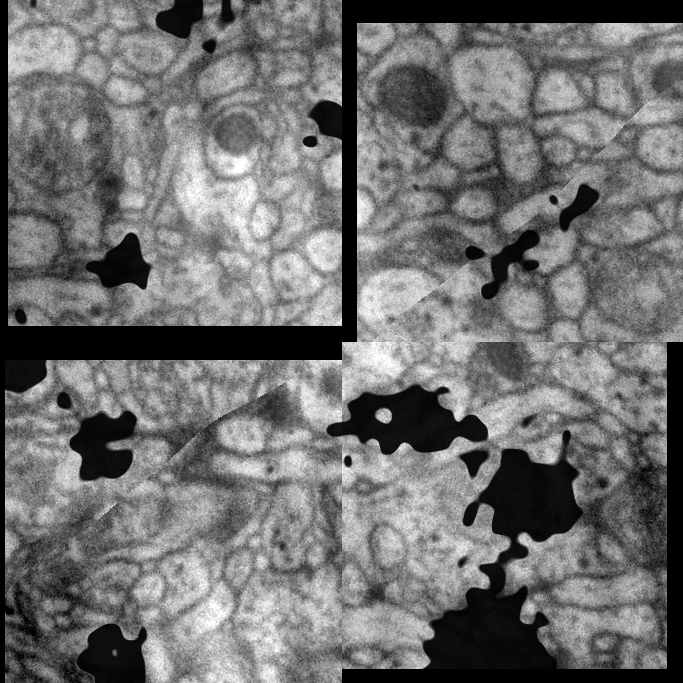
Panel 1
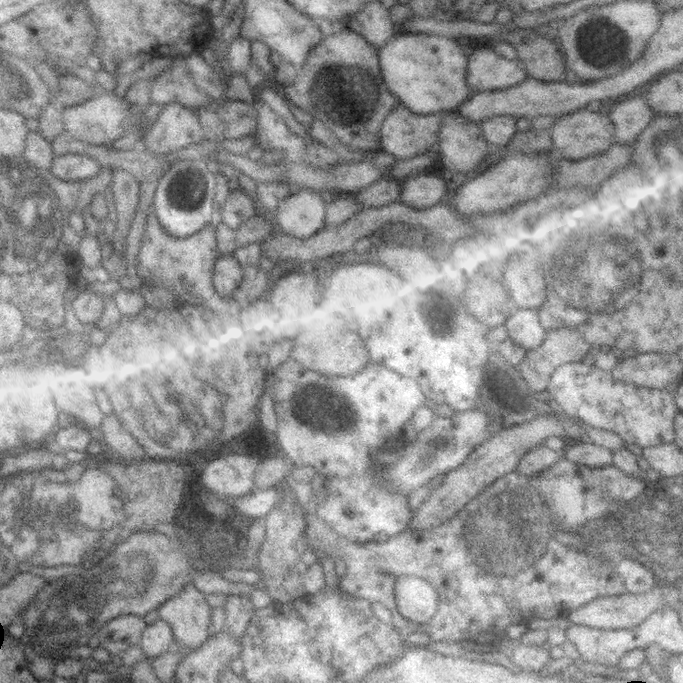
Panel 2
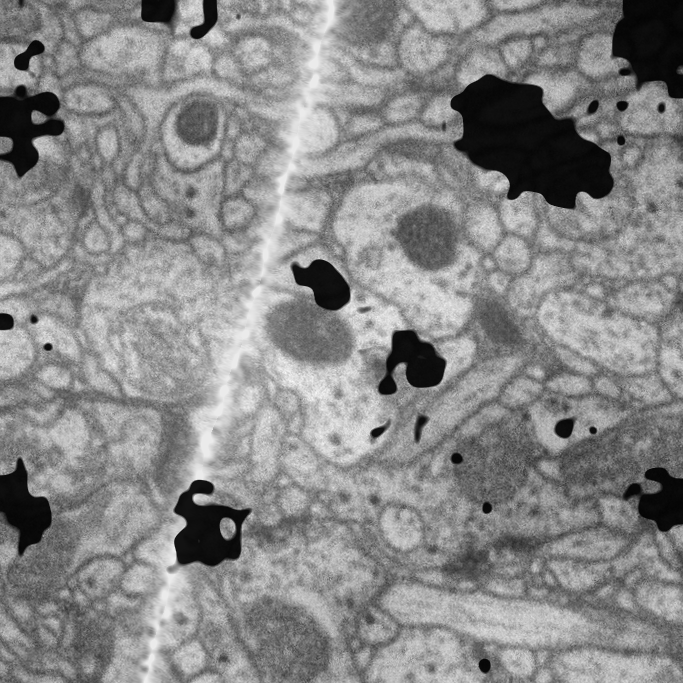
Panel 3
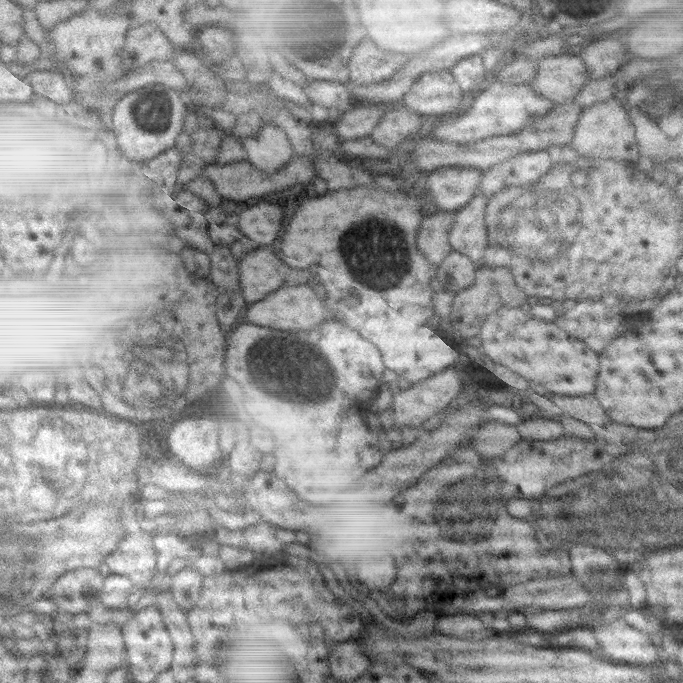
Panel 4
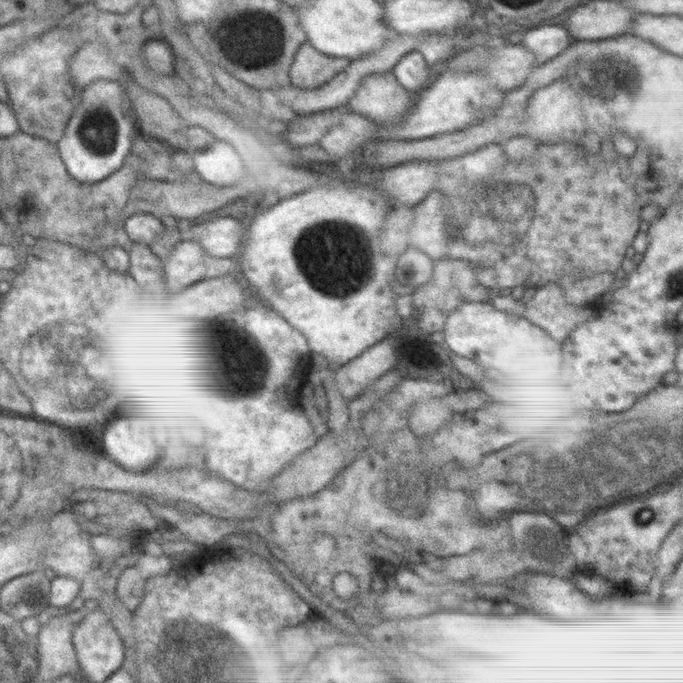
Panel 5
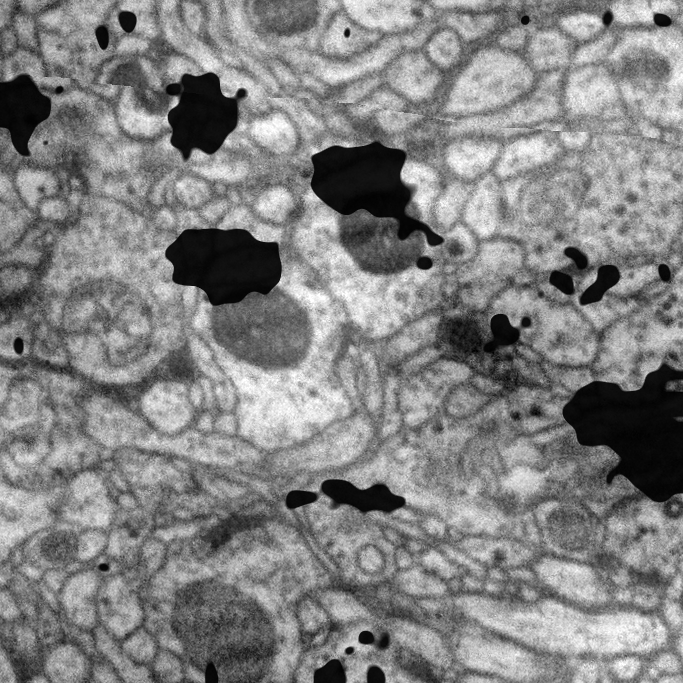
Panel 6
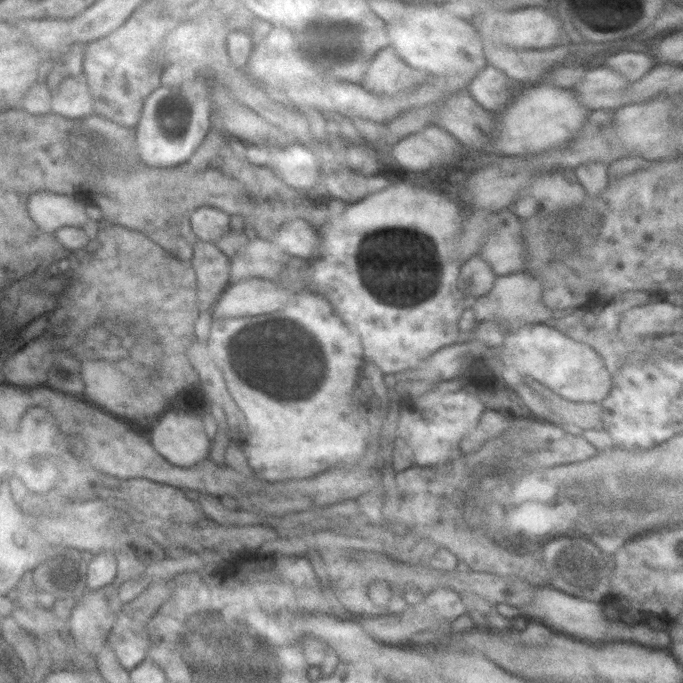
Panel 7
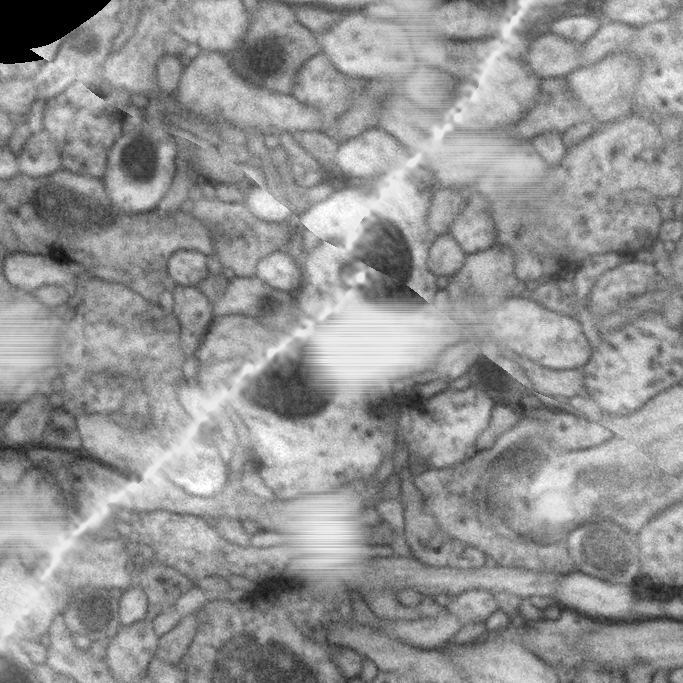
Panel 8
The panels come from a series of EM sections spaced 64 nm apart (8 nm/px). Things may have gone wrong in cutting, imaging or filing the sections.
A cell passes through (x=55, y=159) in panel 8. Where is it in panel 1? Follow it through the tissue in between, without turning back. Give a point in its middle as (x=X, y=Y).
(x=119, y=91)

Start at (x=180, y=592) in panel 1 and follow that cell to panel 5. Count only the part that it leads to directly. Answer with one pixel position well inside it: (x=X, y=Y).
(x=70, y=555)

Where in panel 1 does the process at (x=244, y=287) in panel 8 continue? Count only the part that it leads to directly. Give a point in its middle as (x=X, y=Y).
(x=291, y=276)

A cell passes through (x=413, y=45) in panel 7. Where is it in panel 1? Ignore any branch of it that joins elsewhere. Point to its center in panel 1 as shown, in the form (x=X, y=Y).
(x=495, y=83)

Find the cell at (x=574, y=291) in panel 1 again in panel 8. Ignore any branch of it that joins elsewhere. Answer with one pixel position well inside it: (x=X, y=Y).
(x=474, y=228)

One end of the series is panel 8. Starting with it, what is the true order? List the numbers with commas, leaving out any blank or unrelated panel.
8, 7, 6, 5, 4, 3, 2, 1

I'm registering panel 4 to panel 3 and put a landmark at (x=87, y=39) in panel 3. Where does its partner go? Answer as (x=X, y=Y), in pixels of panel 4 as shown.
(x=43, y=27)

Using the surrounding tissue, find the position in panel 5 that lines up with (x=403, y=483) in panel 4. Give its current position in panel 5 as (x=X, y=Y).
(x=340, y=464)

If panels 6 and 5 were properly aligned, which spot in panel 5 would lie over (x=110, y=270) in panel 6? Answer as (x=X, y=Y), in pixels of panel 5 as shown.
(x=67, y=313)

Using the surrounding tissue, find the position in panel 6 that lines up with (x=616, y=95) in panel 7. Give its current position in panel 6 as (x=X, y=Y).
(x=571, y=55)

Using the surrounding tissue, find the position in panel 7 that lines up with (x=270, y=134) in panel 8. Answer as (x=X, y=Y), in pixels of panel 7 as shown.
(x=333, y=120)

